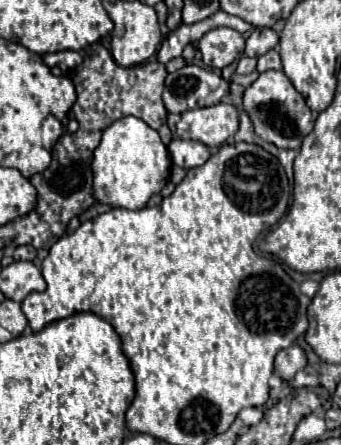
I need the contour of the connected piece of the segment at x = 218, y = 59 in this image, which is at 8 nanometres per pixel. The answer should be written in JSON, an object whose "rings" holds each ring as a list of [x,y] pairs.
{"rings":[[[215,28],[209,30],[201,40],[199,40],[199,50],[203,54],[205,66],[213,68],[225,68],[227,64],[235,62],[245,48],[245,38],[233,30],[233,28]]]}

